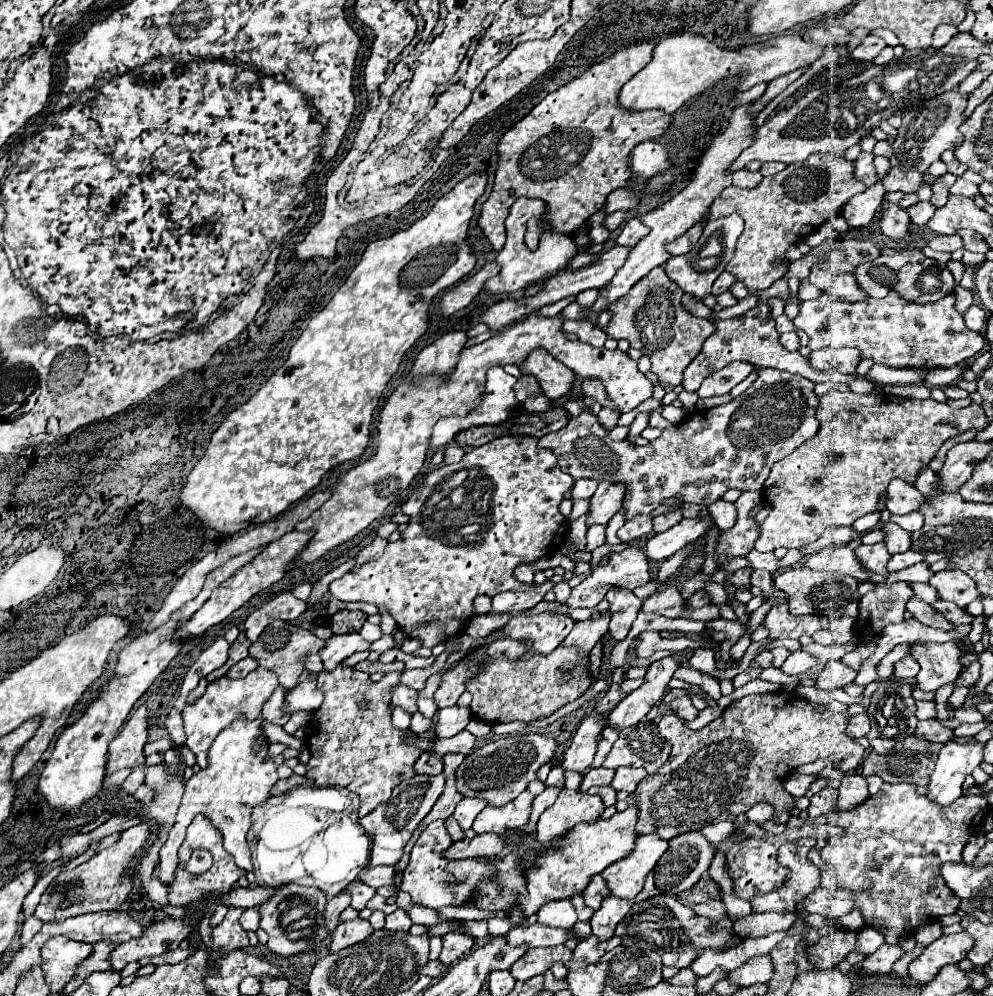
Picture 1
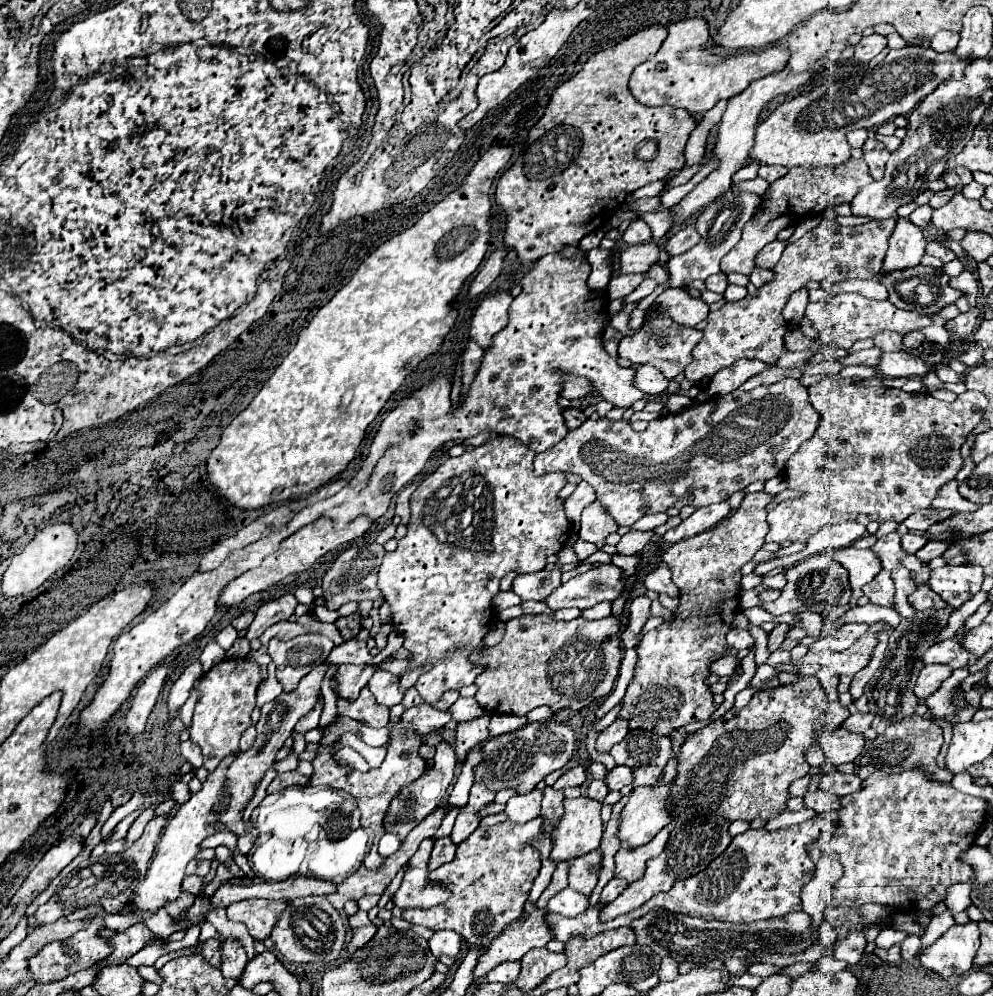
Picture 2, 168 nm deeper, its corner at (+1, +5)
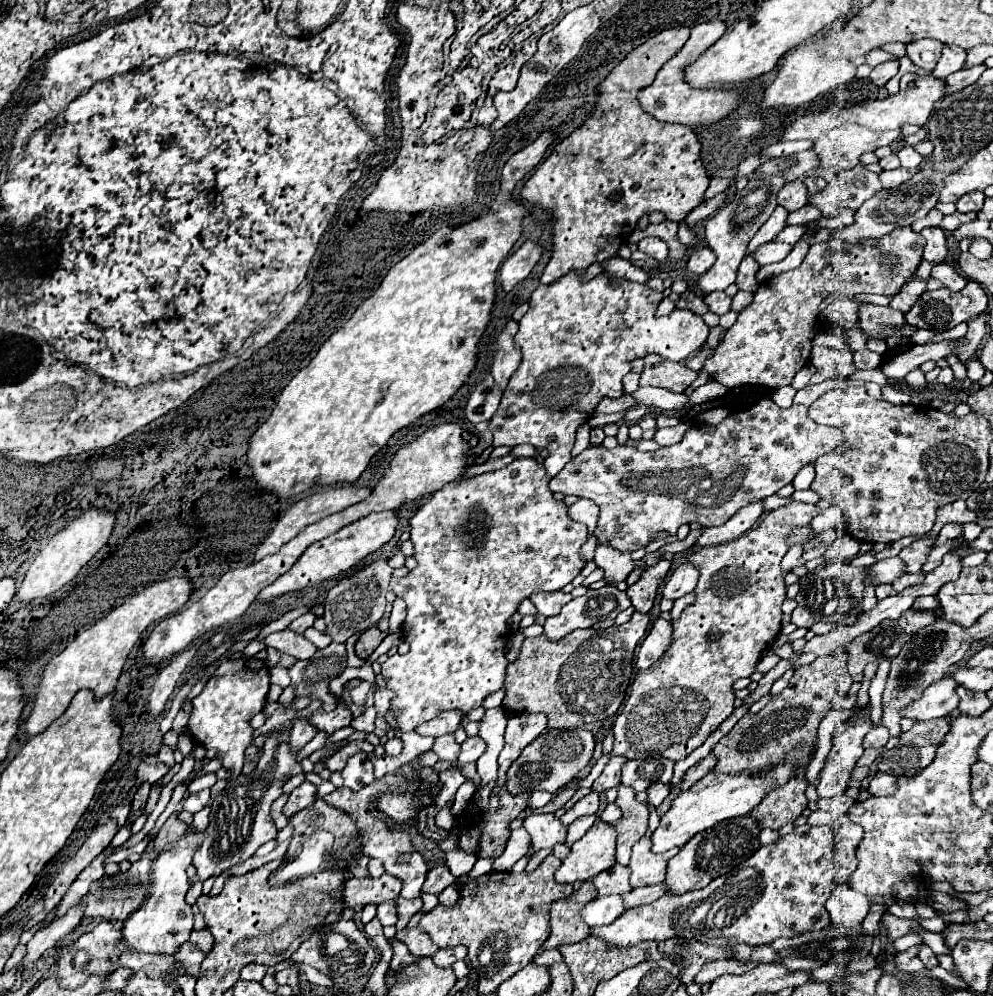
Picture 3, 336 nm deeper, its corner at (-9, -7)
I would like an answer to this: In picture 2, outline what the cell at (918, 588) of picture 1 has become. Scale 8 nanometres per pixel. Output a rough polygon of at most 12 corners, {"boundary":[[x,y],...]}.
{"boundary":[[901,534],[879,538],[871,550],[885,570],[919,570],[921,562],[901,548]]}

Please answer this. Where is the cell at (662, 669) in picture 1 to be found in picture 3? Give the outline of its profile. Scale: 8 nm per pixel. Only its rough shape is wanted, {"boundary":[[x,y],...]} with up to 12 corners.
{"boundary":[[613,756],[593,790],[605,792],[619,784],[625,758]]}

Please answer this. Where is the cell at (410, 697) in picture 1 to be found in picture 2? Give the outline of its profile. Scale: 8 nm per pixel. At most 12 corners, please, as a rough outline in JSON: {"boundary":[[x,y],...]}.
{"boundary":[[377,670],[367,688],[379,706],[391,708],[403,700],[399,678]]}

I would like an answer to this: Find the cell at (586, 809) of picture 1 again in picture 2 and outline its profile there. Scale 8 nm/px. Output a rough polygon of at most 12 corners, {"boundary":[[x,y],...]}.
{"boundary":[[565,800],[549,860],[565,862],[599,848],[601,802]]}

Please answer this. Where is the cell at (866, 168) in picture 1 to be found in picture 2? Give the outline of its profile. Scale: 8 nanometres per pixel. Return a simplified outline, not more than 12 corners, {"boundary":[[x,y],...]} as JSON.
{"boundary":[[889,150],[865,152],[863,160],[875,180],[883,178]]}

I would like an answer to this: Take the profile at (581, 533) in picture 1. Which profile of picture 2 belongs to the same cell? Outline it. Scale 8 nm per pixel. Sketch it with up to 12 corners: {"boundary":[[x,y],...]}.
{"boundary":[[577,540],[573,550],[577,558],[583,562],[593,552],[597,546],[589,542]]}

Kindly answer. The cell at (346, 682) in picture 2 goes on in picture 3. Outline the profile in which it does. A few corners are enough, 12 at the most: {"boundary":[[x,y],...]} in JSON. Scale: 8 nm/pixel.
{"boundary":[[343,698],[333,712],[317,712],[311,724],[333,734],[349,726],[353,714]]}

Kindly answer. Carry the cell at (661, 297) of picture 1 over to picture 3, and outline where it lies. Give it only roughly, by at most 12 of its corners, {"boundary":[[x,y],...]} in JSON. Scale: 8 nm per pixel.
{"boundary":[[681,362],[645,366],[641,386],[683,392],[699,376]]}

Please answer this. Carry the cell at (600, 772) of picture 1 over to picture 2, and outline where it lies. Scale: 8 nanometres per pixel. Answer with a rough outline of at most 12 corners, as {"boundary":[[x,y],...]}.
{"boundary":[[617,766],[605,776],[609,790],[621,790],[633,782],[629,766]]}

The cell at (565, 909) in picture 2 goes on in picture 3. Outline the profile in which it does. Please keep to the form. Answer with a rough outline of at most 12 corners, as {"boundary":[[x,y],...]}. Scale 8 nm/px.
{"boundary":[[615,894],[595,898],[581,908],[587,926],[603,926],[625,912]]}

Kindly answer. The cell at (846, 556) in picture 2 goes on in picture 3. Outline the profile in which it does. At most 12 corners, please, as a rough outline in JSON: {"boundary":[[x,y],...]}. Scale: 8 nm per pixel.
{"boundary":[[877,560],[867,568],[865,586],[891,584],[903,574],[903,562]]}

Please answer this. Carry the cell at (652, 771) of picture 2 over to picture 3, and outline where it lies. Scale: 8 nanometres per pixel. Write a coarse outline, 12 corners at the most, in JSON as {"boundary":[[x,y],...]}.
{"boundary":[[713,756],[699,760],[683,774],[681,792],[689,790],[713,766]]}

